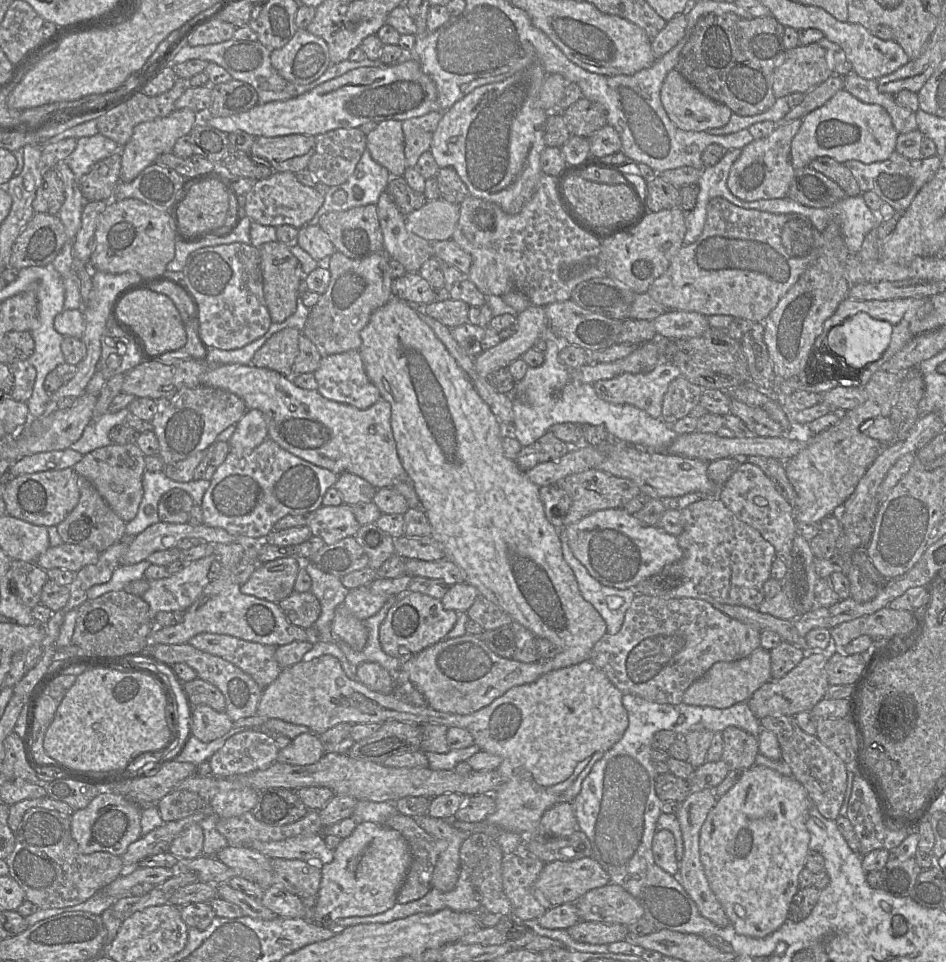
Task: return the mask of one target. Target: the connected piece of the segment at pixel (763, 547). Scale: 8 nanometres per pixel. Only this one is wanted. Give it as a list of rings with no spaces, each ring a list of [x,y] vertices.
[[[701,497],[697,502],[689,505],[687,508],[680,510],[683,516],[683,531],[677,536],[677,541],[682,549],[682,557],[665,566],[659,573],[652,575],[645,580],[638,583],[635,587],[631,588],[634,590],[636,595],[648,595],[656,596],[660,598],[696,598],[712,603],[724,603],[729,605],[744,606],[753,610],[758,610],[759,605],[764,600],[764,583],[770,578],[771,566],[774,558],[777,556],[775,548],[772,544],[767,542],[761,534],[751,526],[739,520],[725,505],[718,499],[718,497]]]

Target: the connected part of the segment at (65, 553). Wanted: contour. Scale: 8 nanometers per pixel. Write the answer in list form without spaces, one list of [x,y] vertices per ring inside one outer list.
[[[63,543],[56,547],[50,546],[36,564],[45,571],[60,568],[76,573],[83,567],[96,563],[99,556],[100,552],[93,548]]]

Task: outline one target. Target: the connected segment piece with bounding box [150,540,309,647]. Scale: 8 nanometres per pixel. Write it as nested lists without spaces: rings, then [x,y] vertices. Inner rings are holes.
[[[242,540],[229,544],[216,544],[215,556],[221,562],[221,574],[213,581],[210,581],[203,589],[198,599],[184,612],[184,619],[174,626],[155,627],[151,634],[151,644],[185,644],[190,639],[200,633],[227,634],[242,640],[256,642],[265,645],[283,646],[294,641],[309,641],[309,636],[305,629],[293,625],[289,622],[277,603],[246,595],[241,592],[241,586],[235,581],[235,569],[244,559],[246,544]]]

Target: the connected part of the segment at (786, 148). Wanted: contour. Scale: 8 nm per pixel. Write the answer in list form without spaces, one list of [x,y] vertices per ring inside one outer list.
[[[795,119],[777,125],[770,135],[754,139],[741,149],[741,154],[733,164],[727,180],[727,186],[734,196],[744,201],[779,199],[788,196],[795,171],[791,161],[791,142],[798,133],[801,123],[802,119]]]

